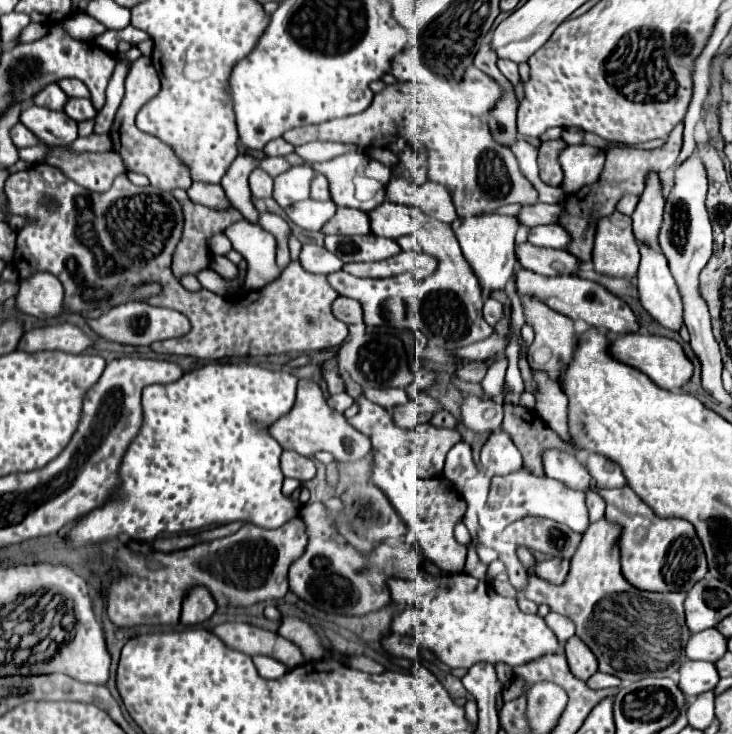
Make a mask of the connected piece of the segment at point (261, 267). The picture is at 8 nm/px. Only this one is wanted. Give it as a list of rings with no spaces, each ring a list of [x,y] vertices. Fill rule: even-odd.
[[[238,220],[224,234],[230,238],[232,248],[248,262],[244,288],[262,288],[280,276],[282,270],[276,266],[276,238],[260,224]]]

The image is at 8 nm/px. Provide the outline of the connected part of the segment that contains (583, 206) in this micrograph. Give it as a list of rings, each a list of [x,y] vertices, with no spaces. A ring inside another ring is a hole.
[[[678,124],[666,144],[662,148],[654,148],[654,150],[642,150],[642,148],[612,148],[606,154],[606,166],[604,172],[600,176],[598,182],[594,182],[592,186],[580,188],[578,192],[564,196],[562,200],[562,208],[566,208],[566,216],[562,216],[562,220],[558,220],[558,224],[562,224],[562,228],[566,228],[566,232],[570,232],[570,244],[566,246],[568,252],[574,252],[574,256],[578,256],[578,260],[588,262],[592,256],[592,244],[594,244],[594,232],[596,232],[596,222],[602,216],[610,216],[616,208],[616,202],[626,194],[636,194],[640,196],[644,192],[646,186],[646,176],[650,172],[662,174],[668,168],[674,166],[678,152],[682,148],[682,128],[684,124]]]

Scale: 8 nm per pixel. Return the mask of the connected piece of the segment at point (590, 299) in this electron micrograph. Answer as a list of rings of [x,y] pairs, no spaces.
[[[524,268],[516,270],[516,290],[520,298],[536,298],[542,300],[548,308],[554,312],[562,312],[564,316],[572,320],[584,320],[592,328],[606,328],[616,334],[628,334],[628,332],[638,332],[638,320],[634,318],[630,306],[622,302],[618,296],[610,294],[606,288],[602,288],[596,282],[582,280],[576,276],[538,276],[534,272],[526,272]]]

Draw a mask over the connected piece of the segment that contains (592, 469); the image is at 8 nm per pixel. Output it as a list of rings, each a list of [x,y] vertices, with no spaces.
[[[590,454],[586,460],[586,466],[588,466],[588,472],[594,478],[594,484],[598,488],[622,488],[622,486],[626,486],[626,478],[614,460],[600,456],[600,454]]]

